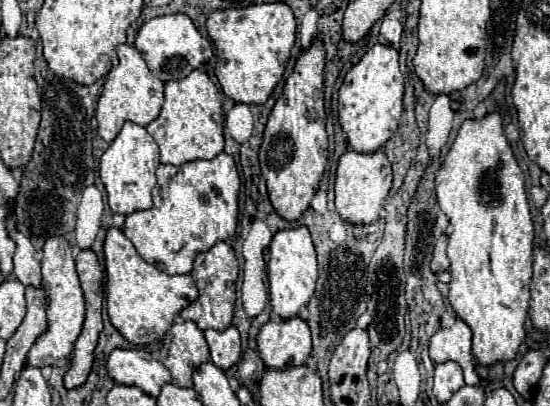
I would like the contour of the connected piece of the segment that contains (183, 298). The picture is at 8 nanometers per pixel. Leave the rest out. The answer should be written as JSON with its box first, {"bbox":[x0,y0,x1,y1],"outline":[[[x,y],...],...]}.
{"bbox":[104,229,198,345],"outline":[[[108,229],[104,255],[107,277],[104,298],[108,317],[120,335],[132,345],[160,341],[174,323],[174,317],[198,299],[198,289],[190,275],[166,275],[164,271],[158,271],[136,253],[132,241],[120,229]]]}

